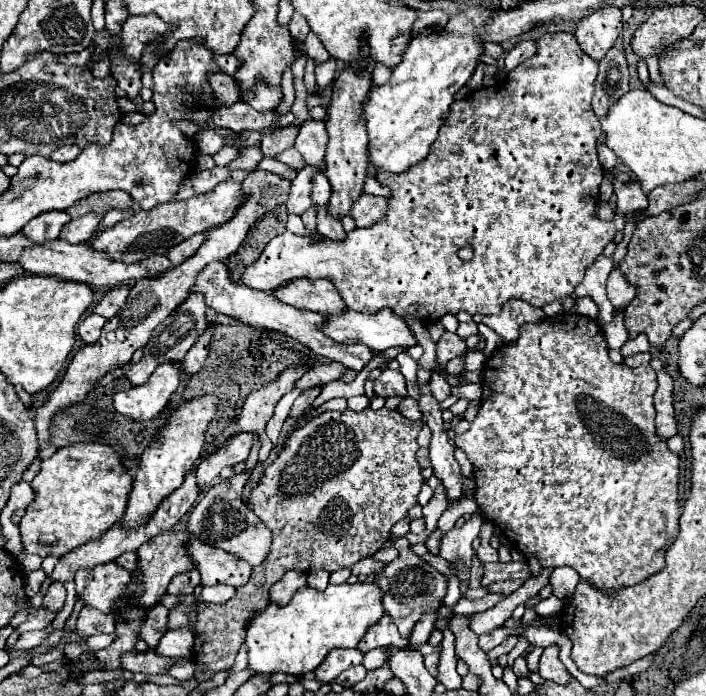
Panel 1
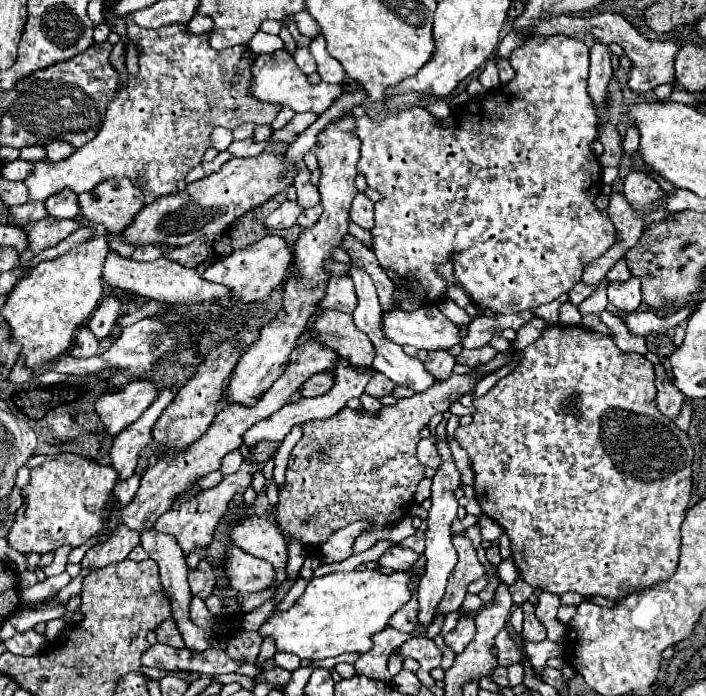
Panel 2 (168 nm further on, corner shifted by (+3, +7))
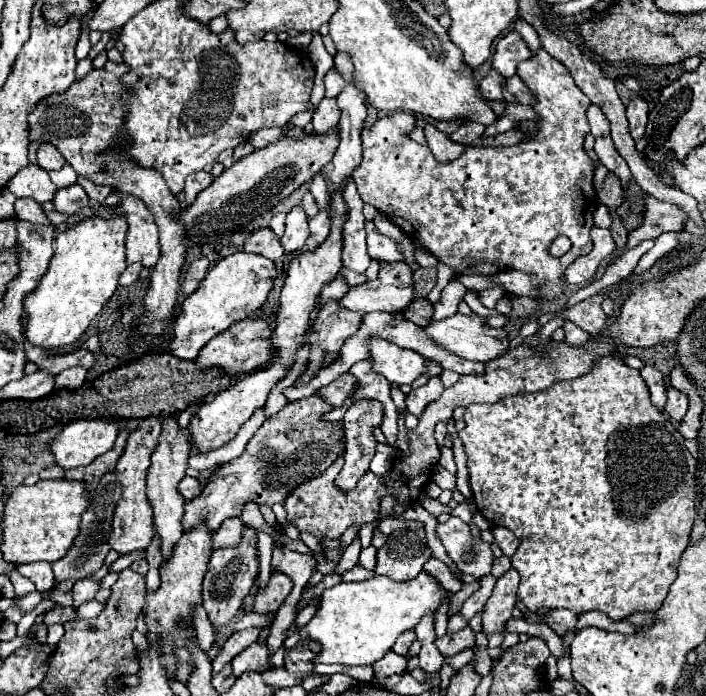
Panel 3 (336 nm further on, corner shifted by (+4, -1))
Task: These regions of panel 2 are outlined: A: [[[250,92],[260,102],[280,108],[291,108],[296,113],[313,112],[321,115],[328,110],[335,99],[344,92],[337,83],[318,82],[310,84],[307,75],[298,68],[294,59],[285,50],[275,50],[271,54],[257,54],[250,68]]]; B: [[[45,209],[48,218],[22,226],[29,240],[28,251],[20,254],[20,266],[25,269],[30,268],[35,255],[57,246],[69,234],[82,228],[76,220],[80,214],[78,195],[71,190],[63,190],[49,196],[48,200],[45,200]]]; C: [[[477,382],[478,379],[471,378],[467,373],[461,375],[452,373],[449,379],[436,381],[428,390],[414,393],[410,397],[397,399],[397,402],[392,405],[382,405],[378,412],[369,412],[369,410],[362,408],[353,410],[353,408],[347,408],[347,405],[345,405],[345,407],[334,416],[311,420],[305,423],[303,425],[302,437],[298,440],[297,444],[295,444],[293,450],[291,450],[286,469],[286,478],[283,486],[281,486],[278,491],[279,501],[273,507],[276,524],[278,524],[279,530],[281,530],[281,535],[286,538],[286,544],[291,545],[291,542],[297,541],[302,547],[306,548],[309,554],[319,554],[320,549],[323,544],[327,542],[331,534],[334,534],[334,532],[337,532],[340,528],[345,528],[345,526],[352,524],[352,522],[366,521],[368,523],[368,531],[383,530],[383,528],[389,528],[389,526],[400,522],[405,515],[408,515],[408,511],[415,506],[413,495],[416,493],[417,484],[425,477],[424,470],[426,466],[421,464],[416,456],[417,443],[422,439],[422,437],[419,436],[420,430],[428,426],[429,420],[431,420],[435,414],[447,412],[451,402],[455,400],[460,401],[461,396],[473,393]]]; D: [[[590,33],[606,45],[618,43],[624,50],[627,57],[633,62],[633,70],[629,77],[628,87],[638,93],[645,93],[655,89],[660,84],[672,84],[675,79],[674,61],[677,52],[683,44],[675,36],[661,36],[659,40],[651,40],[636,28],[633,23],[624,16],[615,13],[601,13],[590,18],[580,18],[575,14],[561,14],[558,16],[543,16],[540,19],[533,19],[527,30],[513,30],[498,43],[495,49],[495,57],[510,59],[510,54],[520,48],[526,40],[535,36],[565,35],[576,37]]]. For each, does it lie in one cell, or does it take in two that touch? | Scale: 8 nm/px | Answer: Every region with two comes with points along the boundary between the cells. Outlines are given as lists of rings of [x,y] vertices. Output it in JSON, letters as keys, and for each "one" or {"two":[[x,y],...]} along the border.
{"A":"one","B":{"two":[[48,217],[62,219],[75,219]]},"C":"one","D":"one"}

